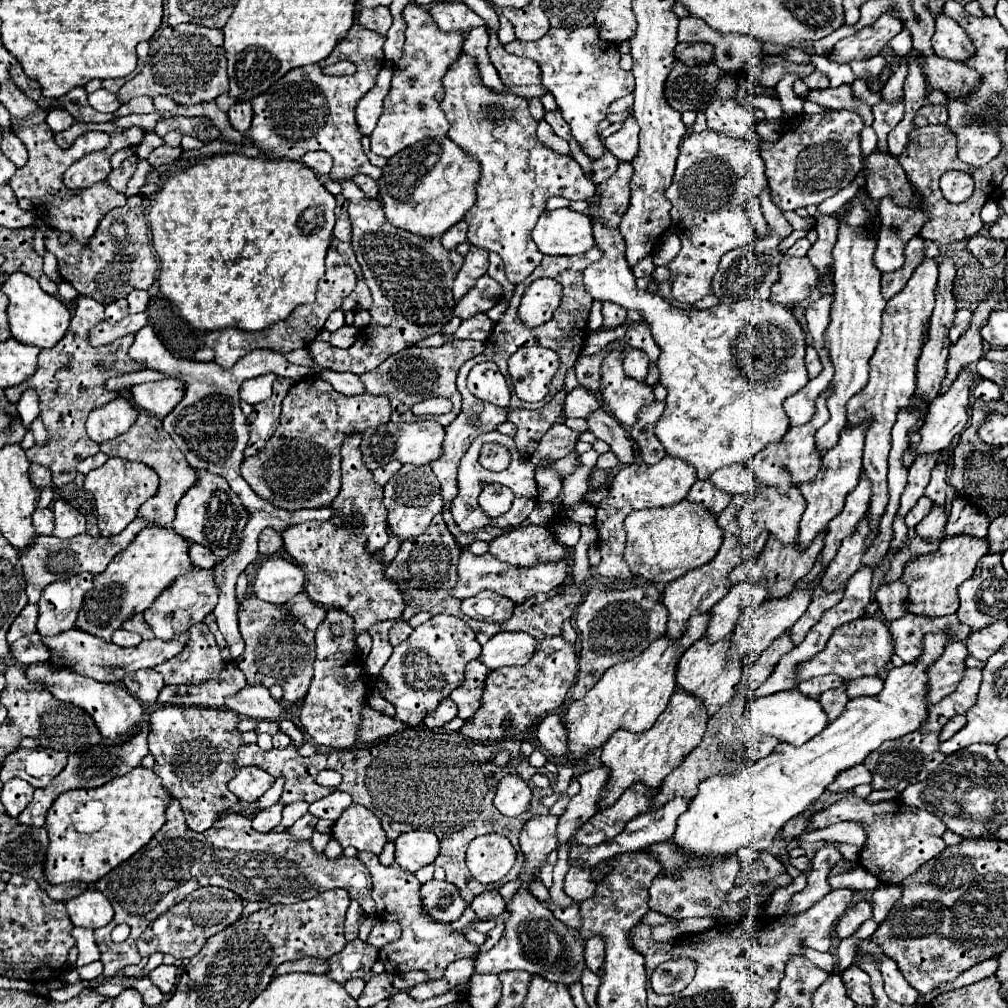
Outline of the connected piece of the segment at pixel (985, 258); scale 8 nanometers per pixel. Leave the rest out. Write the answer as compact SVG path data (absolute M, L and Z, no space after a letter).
M974 235L968 241L968 249L984 267L996 267L1006 253L1006 245L1002 241L996 241L986 235Z

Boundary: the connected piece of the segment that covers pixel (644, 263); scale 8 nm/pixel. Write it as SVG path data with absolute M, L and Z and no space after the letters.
M648 255L648 257L644 257L644 259L640 259L634 267L632 267L632 273L634 273L634 277L644 277L644 275L652 275L652 271L654 271L654 263L652 263L652 255Z

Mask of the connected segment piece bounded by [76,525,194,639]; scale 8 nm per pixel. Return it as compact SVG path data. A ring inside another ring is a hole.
M160 525L142 529L134 537L134 541L110 561L106 571L94 577L94 587L84 597L76 627L96 637L110 639L112 631L120 629L128 617L146 611L164 589L168 589L178 577L194 569L194 563L188 555L188 545L192 545L192 541L176 535L174 529Z

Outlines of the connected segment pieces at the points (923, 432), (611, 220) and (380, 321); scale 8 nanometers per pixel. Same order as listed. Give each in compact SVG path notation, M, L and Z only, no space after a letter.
M964 369L958 379L952 383L952 387L944 393L944 395L938 395L934 401L932 401L932 407L928 407L928 419L926 423L920 427L920 443L912 449L912 455L914 457L920 457L920 455L932 455L932 453L940 453L942 449L948 449L950 447L950 441L962 433L962 429L966 427L966 421L968 421L968 415L966 415L966 407L970 405L970 389L972 389L972 373L970 369Z
M620 163L618 171L604 183L596 187L596 201L588 205L588 215L594 221L600 221L604 227L618 227L622 215L628 209L630 201L630 183L632 165Z
M344 179L340 185L342 195L348 201L348 215L352 221L352 247L374 297L370 307L372 323L348 349L332 347L324 341L312 341L310 351L316 365L322 369L362 375L374 371L390 355L444 329L454 311L452 283L462 267L462 255L444 249L440 239L420 239L408 231L392 227L386 221L380 203L376 199L368 199L352 179Z

